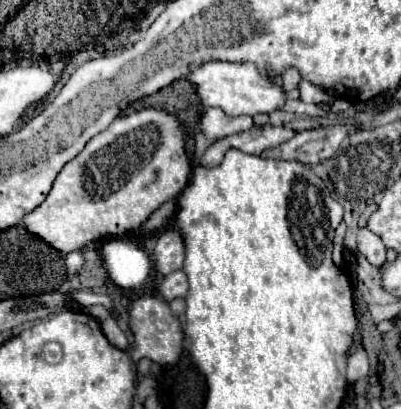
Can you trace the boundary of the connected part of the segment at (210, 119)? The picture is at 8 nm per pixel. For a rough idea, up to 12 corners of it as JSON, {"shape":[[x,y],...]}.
{"shape":[[204,109],[200,129],[208,141],[248,131],[252,117]]}

